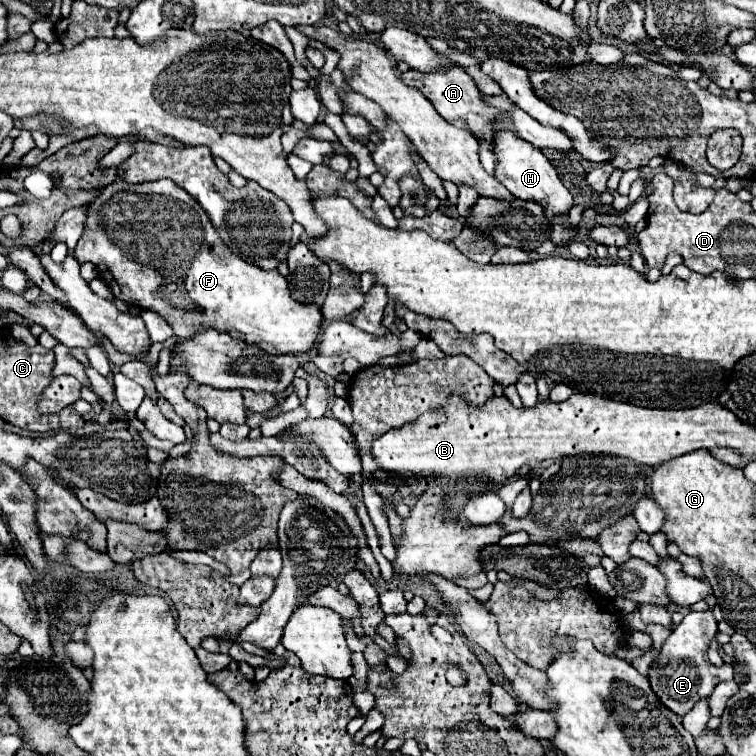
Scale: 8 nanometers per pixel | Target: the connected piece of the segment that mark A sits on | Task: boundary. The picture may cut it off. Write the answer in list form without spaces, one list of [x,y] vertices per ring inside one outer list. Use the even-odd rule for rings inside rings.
[[[453,67],[447,73],[407,71],[407,73],[401,73],[399,77],[403,79],[405,85],[419,89],[433,103],[433,107],[439,111],[439,115],[445,121],[449,121],[449,123],[465,129],[465,131],[471,131],[477,139],[487,141],[489,147],[493,149],[493,135],[497,135],[497,127],[493,127],[493,121],[497,121],[501,117],[501,111],[485,103],[483,95],[477,93],[479,89],[477,89],[475,81],[465,73],[465,69]]]

